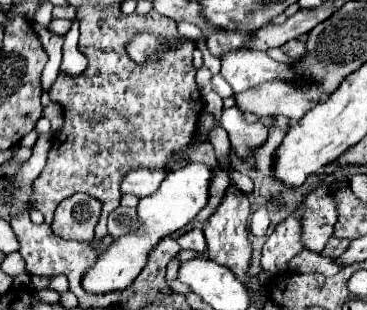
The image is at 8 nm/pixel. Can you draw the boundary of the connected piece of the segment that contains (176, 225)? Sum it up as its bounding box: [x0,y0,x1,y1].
[82,163,210,293]

